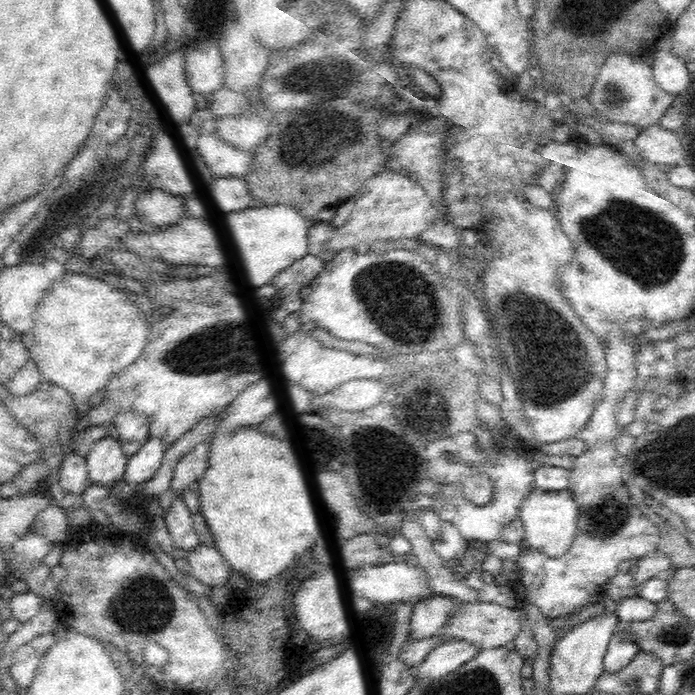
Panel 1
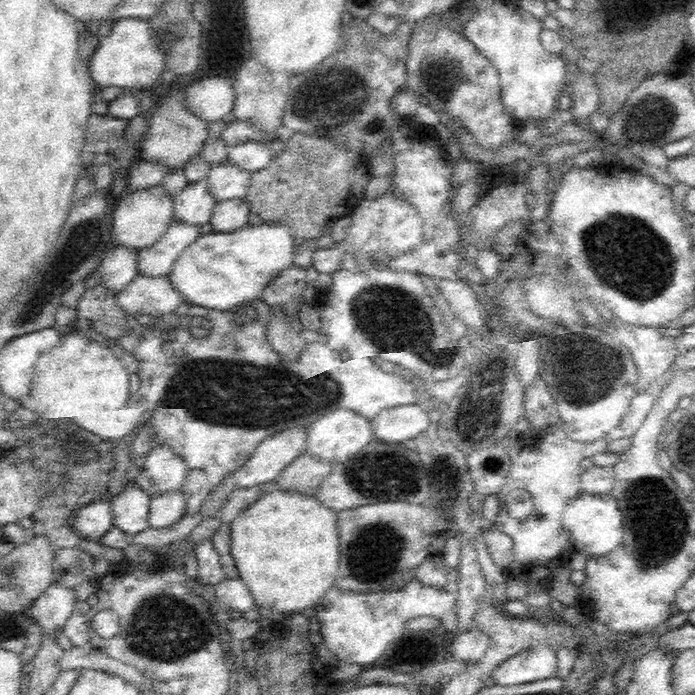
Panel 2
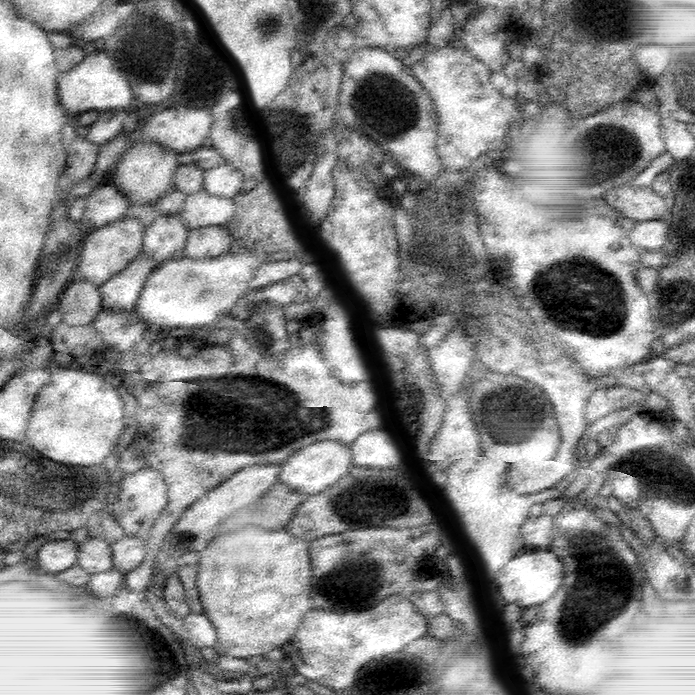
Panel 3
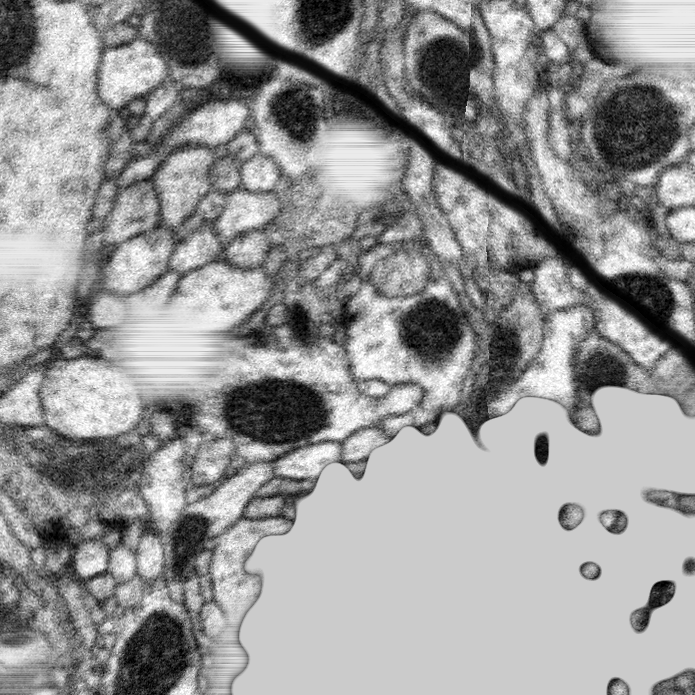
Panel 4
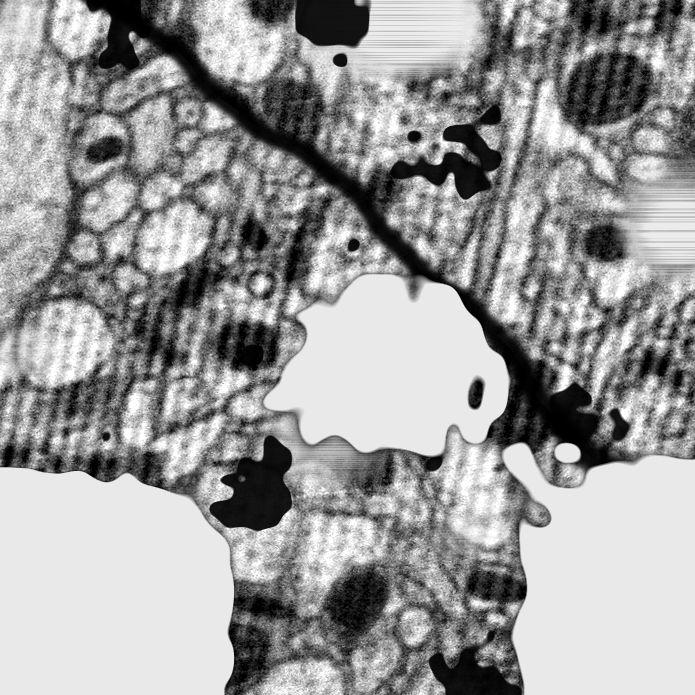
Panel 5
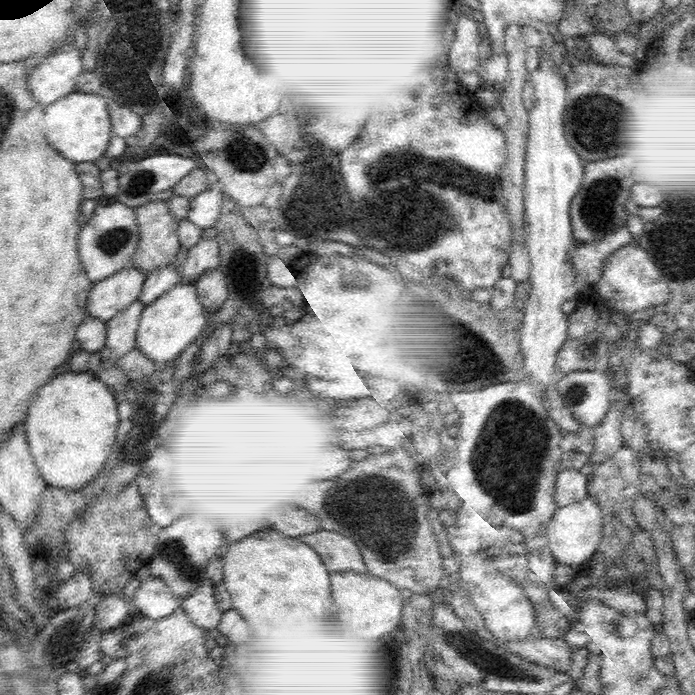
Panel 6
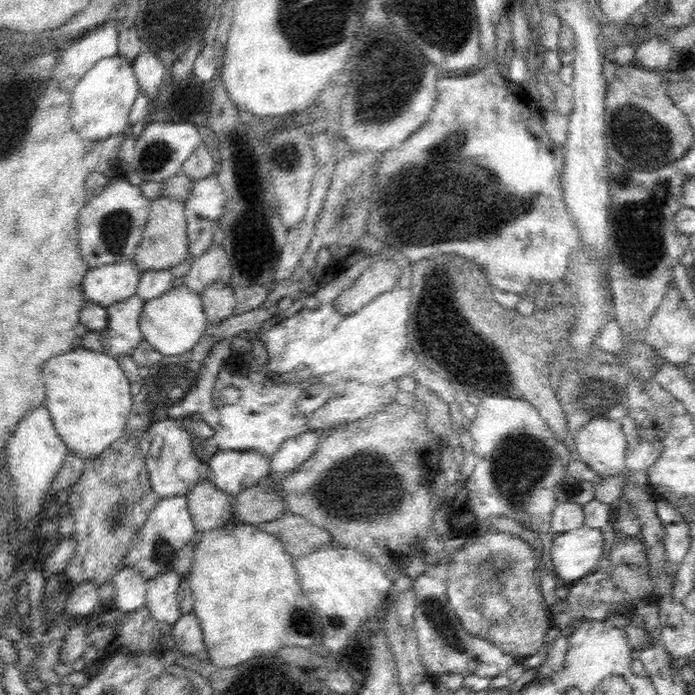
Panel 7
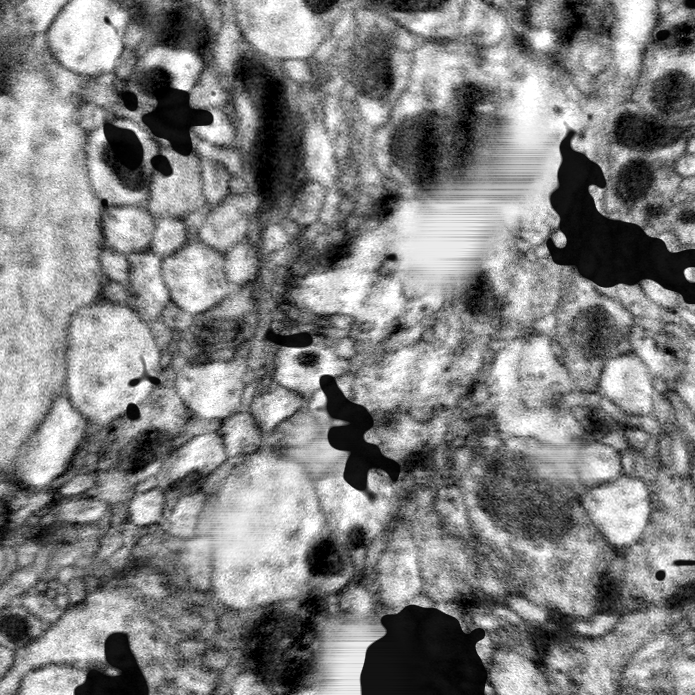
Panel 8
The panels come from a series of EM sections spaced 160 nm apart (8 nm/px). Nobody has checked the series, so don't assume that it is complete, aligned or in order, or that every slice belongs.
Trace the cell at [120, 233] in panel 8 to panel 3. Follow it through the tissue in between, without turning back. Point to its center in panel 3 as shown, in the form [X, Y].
[107, 251]

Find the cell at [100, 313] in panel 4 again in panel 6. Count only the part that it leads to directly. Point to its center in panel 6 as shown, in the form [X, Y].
[92, 333]

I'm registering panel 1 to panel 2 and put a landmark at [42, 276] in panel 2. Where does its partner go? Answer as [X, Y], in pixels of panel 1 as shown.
[48, 212]

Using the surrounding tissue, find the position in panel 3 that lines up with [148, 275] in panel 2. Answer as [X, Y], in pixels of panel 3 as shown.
[124, 297]

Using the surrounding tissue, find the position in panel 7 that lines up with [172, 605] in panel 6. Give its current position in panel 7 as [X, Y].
[143, 596]

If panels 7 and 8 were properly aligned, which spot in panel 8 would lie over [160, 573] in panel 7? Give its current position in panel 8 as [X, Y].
[187, 492]

